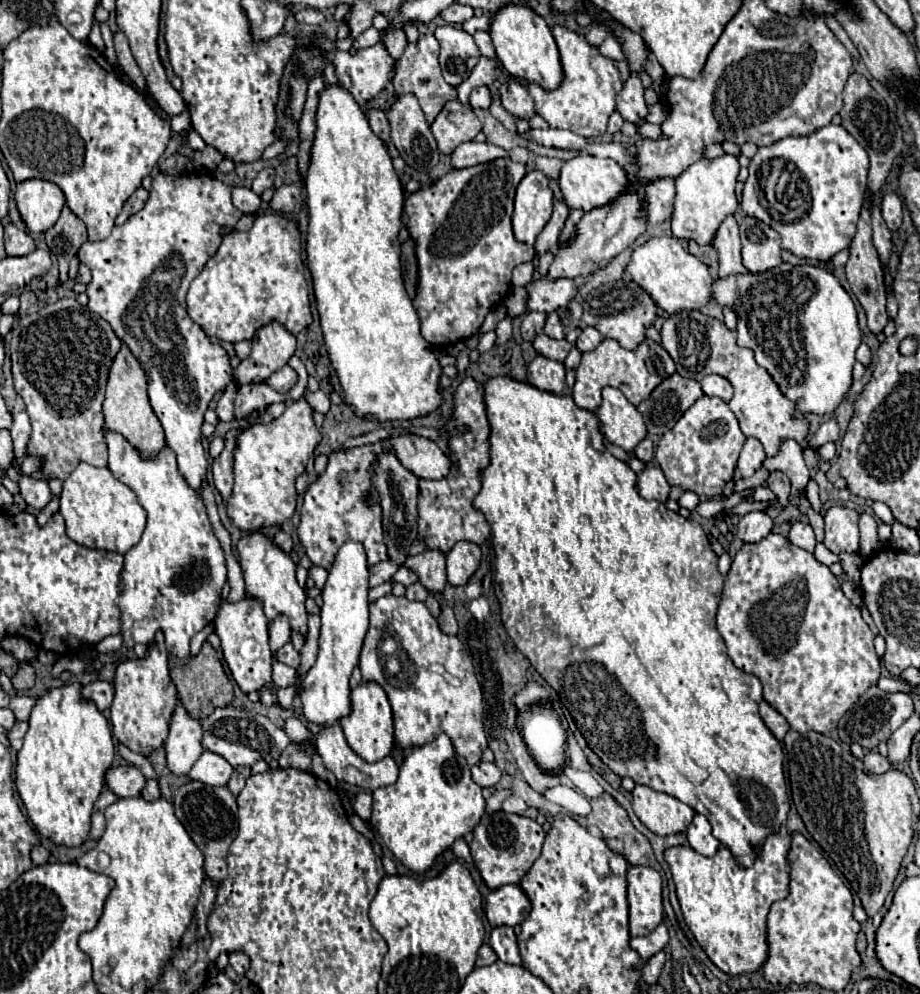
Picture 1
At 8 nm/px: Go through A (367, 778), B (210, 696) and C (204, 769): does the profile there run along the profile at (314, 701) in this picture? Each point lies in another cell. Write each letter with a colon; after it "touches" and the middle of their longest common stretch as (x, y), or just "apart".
A: touches (330, 725)
B: apart
C: apart

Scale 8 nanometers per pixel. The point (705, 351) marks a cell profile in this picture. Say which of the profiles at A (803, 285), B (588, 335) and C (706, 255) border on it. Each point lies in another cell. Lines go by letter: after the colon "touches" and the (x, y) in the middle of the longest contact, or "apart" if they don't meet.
A: touches (770, 375)
B: apart
C: apart

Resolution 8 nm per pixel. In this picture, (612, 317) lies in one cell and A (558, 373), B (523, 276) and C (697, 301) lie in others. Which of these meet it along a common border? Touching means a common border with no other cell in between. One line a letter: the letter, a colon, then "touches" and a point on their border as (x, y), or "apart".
A: apart
B: apart
C: touches (644, 291)

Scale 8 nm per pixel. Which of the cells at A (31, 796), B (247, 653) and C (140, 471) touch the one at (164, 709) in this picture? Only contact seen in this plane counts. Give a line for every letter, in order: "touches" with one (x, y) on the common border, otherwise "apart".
A: touches (112, 732)
B: apart
C: touches (163, 640)

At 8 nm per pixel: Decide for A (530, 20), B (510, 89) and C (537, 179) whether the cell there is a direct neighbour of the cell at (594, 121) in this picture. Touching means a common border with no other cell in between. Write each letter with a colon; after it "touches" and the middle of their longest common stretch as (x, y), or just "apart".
A: touches (560, 65)
B: touches (531, 96)
C: apart

